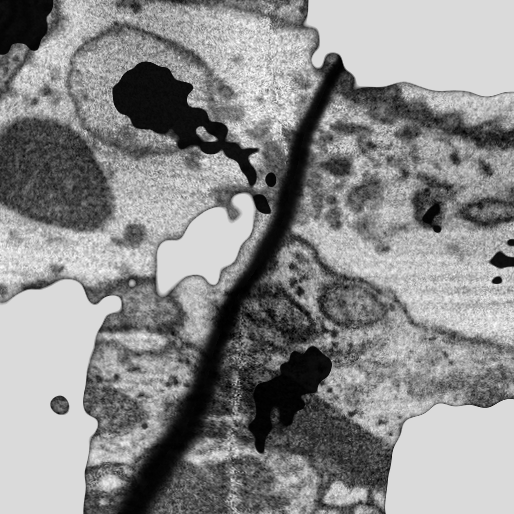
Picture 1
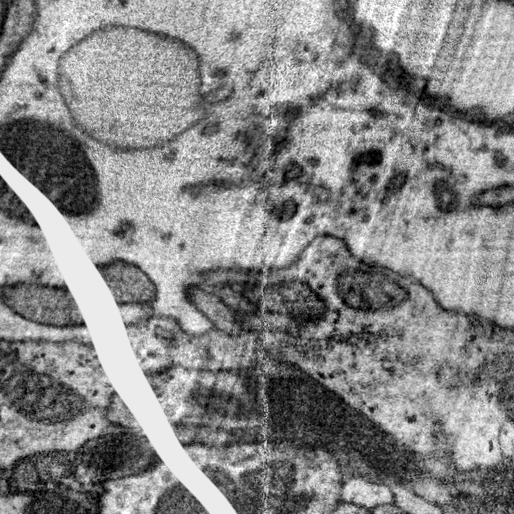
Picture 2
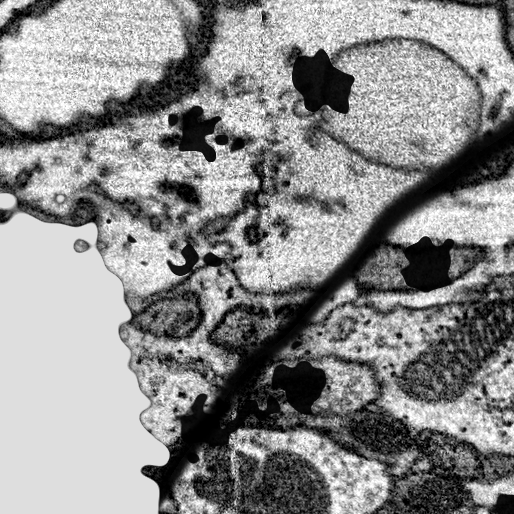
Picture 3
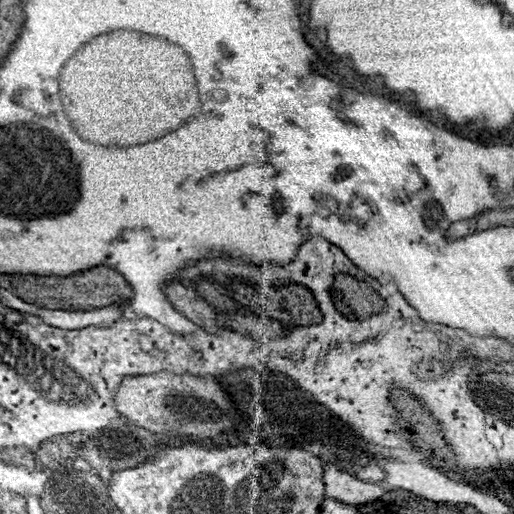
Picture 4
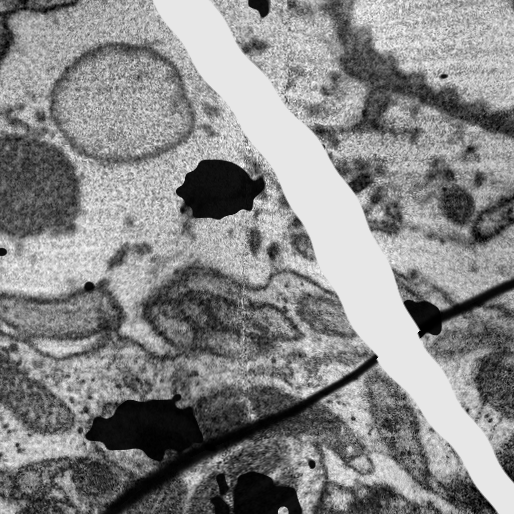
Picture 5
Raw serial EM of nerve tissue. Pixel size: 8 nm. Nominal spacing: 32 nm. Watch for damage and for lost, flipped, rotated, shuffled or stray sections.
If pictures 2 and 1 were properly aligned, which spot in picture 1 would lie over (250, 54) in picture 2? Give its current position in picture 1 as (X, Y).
(255, 82)

